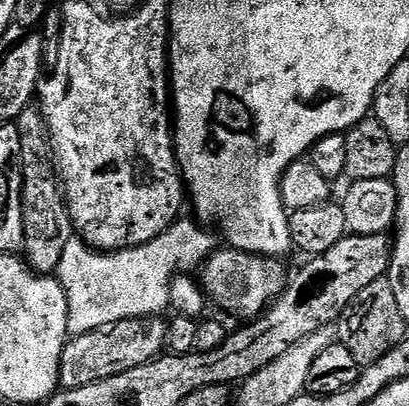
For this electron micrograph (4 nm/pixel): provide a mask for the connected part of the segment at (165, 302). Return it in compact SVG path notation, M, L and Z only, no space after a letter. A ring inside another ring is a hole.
M182 221L170 225L149 243L117 253L92 251L78 239L68 240L57 270L57 280L67 297L68 334L88 333L113 323L150 319L162 314L162 309L169 305L168 289L173 278L194 274L194 269L196 272L216 248L206 228Z

